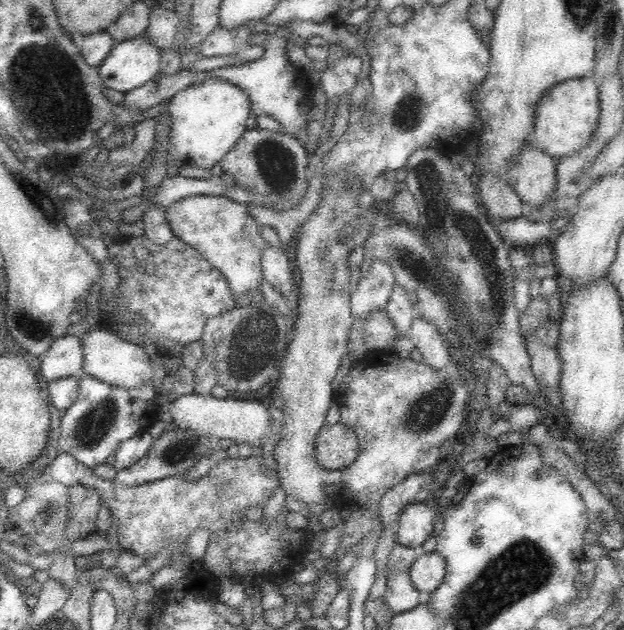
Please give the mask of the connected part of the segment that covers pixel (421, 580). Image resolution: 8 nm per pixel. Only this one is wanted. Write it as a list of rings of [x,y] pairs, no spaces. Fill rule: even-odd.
[[[435,551],[420,552],[407,571],[412,585],[420,592],[432,593],[442,583],[446,562]]]

